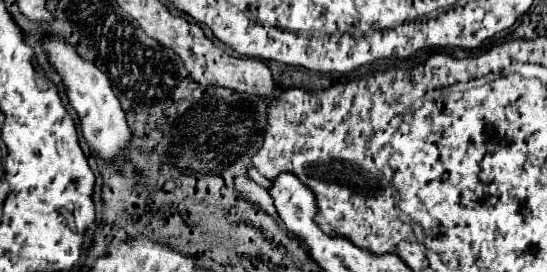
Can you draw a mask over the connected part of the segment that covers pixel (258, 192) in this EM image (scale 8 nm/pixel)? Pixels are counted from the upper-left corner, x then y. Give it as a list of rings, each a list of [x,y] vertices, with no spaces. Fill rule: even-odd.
[[[236,178],[236,190],[238,190],[244,198],[248,198],[248,200],[252,200],[252,202],[258,202],[258,204],[260,204],[270,216],[274,216],[274,220],[280,222],[280,226],[284,228],[282,220],[280,220],[278,214],[276,214],[276,208],[274,208],[274,204],[272,204],[272,198],[268,196],[268,192],[266,192],[264,188],[260,188],[256,182],[252,182],[252,180],[248,180],[248,178]]]

